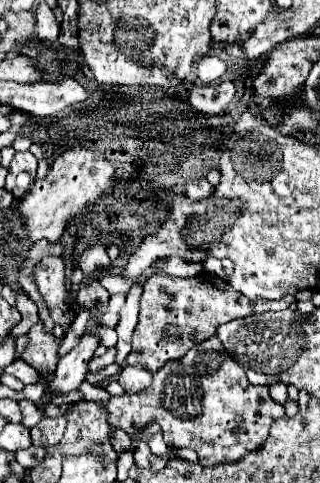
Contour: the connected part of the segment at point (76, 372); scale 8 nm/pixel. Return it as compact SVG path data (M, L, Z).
M92 323L92 325L86 329L86 333L82 335L82 339L78 341L78 345L76 345L72 351L68 351L68 353L60 359L60 363L58 363L58 367L56 367L56 379L54 379L54 383L50 385L50 391L38 401L38 407L40 407L40 409L44 407L44 403L50 401L50 393L52 393L52 391L68 393L68 391L74 391L74 389L84 381L84 377L86 377L86 373L88 373L88 361L94 357L96 347L100 345L98 335L94 333L94 331L100 329L100 327L104 327L104 325Z

